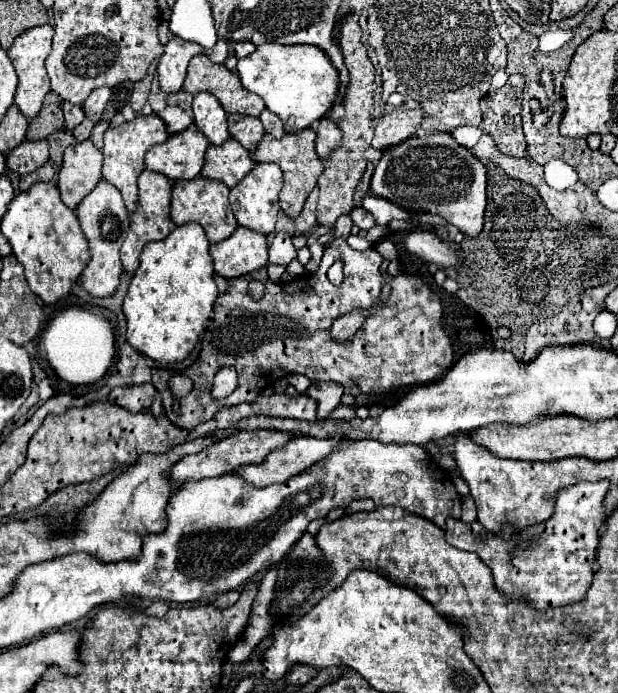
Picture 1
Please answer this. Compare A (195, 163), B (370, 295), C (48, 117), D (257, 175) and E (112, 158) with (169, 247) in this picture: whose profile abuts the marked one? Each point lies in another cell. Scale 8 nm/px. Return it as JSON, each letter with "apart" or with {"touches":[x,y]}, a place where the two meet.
{"A":"apart","B":{"touches":[208,319]},"C":"apart","D":"apart","E":"apart"}

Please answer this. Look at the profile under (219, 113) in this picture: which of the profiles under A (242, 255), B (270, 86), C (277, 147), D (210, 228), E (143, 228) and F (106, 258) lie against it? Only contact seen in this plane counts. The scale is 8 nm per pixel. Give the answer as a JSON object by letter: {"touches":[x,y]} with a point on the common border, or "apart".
{"A":"apart","B":"apart","C":"apart","D":"apart","E":"apart","F":"apart"}

